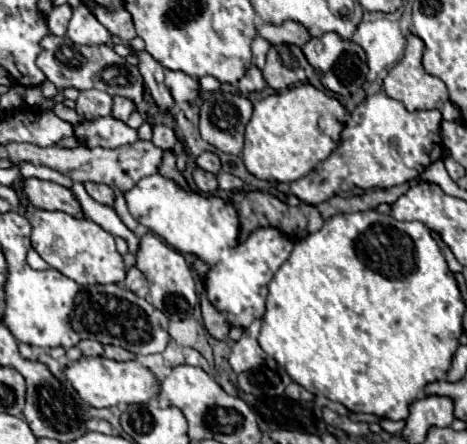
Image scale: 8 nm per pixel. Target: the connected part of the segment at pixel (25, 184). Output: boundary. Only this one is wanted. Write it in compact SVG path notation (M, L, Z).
M22 178L20 192L34 208L58 210L58 212L66 212L74 218L82 216L80 204L74 198L74 194L70 192L70 188L64 188L60 184L38 180L38 178Z

